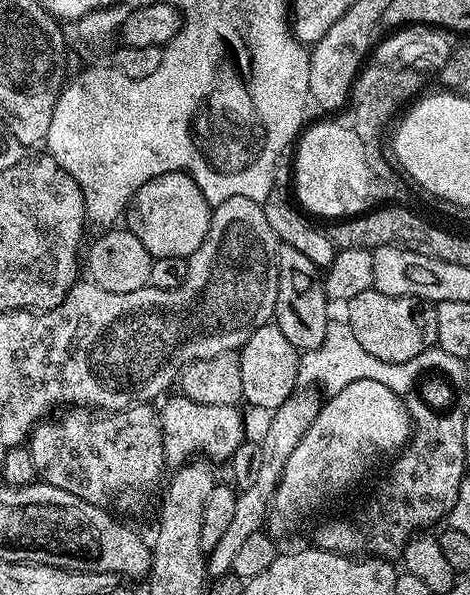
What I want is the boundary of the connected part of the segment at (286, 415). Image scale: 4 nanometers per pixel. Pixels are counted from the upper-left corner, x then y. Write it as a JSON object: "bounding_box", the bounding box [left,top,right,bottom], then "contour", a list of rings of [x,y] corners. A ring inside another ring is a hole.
{"bounding_box":[206,392,321,579],"contour":[[[296,392],[291,395],[285,404],[281,404],[279,410],[270,415],[271,423],[267,426],[267,431],[261,437],[261,468],[257,471],[257,480],[249,488],[239,490],[237,493],[237,509],[233,511],[233,521],[229,524],[221,536],[221,541],[217,543],[217,548],[213,548],[206,555],[207,573],[212,579],[220,578],[231,573],[235,554],[248,536],[253,536],[253,532],[263,530],[268,513],[271,508],[271,497],[275,495],[275,489],[281,478],[281,472],[285,468],[285,460],[289,460],[289,455],[293,453],[293,448],[301,444],[301,436],[313,424],[321,405],[320,399],[315,399],[311,392]]]}

